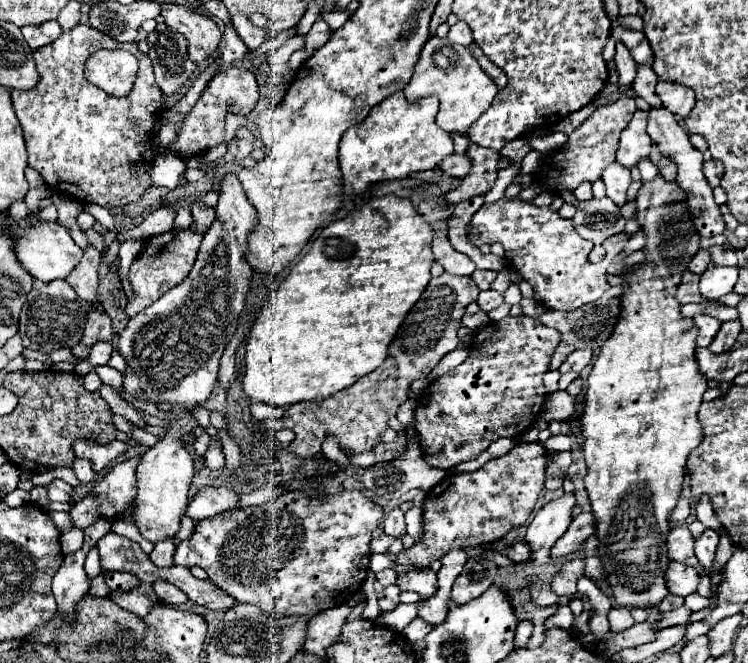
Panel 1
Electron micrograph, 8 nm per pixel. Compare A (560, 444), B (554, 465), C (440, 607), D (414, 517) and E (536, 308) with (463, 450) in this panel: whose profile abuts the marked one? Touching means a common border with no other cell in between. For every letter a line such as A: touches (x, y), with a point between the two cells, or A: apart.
A: apart
B: apart
C: apart
D: apart
E: touches (530, 316)

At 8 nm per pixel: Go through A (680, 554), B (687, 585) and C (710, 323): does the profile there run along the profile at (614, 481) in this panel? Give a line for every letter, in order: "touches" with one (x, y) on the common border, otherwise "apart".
A: touches (665, 542)
B: touches (664, 577)
C: touches (698, 332)

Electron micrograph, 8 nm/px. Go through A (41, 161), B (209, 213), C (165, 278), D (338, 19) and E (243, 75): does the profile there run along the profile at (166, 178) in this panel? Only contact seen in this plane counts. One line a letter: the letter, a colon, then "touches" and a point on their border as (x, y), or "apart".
A: touches (151, 170)
B: apart
C: apart
D: apart
E: touches (177, 154)

